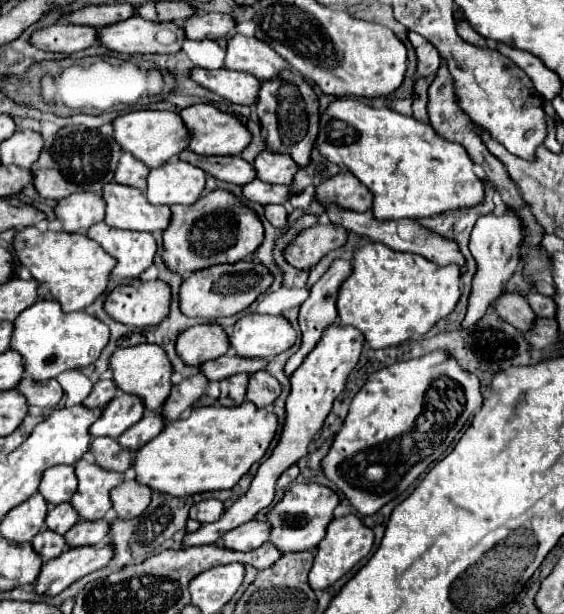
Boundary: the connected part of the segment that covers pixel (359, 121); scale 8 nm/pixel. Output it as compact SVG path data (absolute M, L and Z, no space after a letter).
M353 98L333 100L321 112L317 152L331 164L345 166L361 184L373 194L373 214L379 220L399 220L399 218L425 218L437 216L447 210L457 210L463 206L477 206L483 202L483 180L475 176L473 162L465 148L455 142L447 142L439 136L433 126L413 118L403 116L389 108L373 108Z

